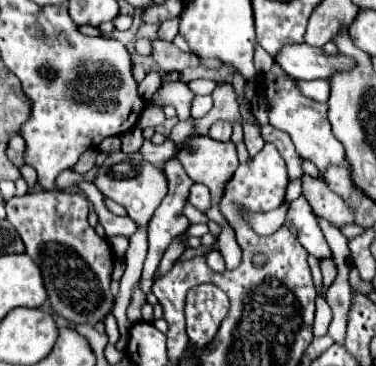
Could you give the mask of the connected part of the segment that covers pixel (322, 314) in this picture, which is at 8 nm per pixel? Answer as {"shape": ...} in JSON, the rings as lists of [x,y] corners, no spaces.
{"shape":[[[318,297],[316,299],[316,317],[314,317],[314,337],[320,337],[328,331],[330,319],[332,319],[332,311],[330,311],[326,299]]]}

